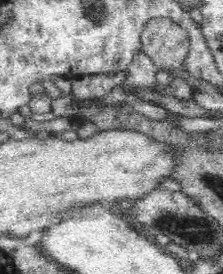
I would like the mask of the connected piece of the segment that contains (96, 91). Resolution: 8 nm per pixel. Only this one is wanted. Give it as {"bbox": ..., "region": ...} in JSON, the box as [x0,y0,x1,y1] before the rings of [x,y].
{"bbox":[70,71,126,101],"region":[[[119,71],[114,74],[94,74],[73,78],[70,95],[76,101],[100,100],[108,97],[112,89],[124,81],[124,77],[126,77],[126,72]]]}

